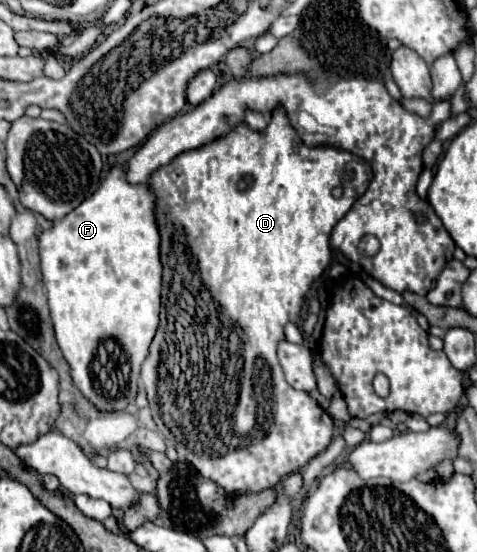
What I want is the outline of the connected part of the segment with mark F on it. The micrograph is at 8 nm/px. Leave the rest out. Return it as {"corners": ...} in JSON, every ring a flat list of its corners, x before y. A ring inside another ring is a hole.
{"corners":[[112,167,106,179,100,183,98,191,84,199,74,211,70,211,64,219,54,221,54,225,40,235,40,261,42,261,42,277,44,277,44,287,48,293,48,305,50,305,50,315,54,321,54,331,56,331,56,341,64,353,64,359,72,367,72,379,74,385,102,411,118,411,124,409,136,395,138,391,138,375,140,375,140,365,148,355,150,341,156,333,158,327,158,313,160,313,160,289,162,289,162,261,160,261,160,235,158,235,158,225,154,219,154,193,150,191,148,185,130,185,126,181,126,169,124,167]]}

